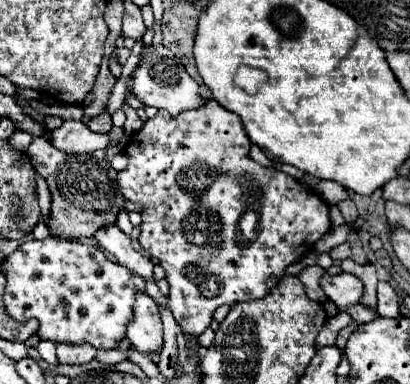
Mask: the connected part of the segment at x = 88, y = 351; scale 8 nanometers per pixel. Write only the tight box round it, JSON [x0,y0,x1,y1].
[57,345,95,365]

